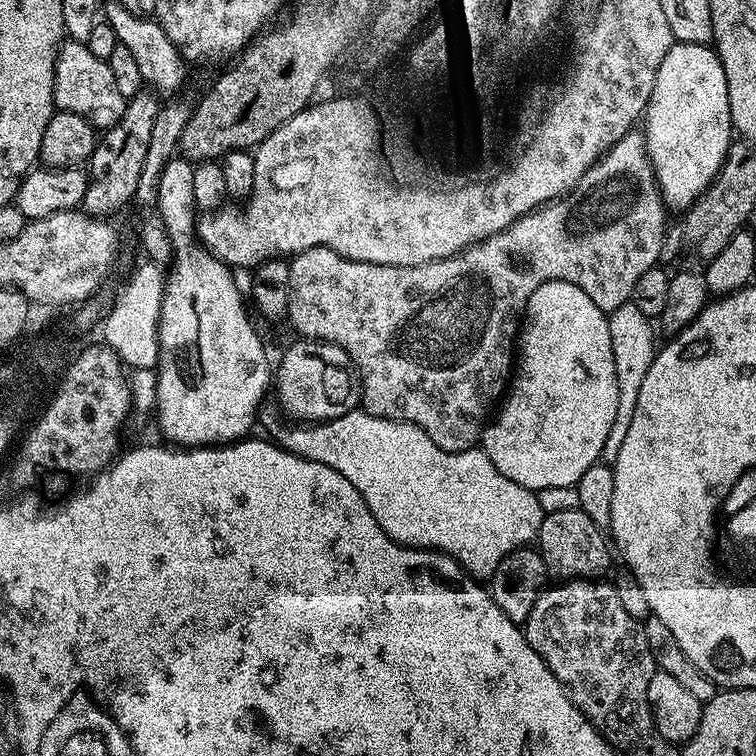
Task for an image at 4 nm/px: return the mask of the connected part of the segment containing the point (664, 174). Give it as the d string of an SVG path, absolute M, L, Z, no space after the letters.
M673 43L672 49L666 54L666 58L662 58L662 66L658 66L658 78L654 78L654 90L650 94L650 102L648 103L647 120L648 122L646 126L643 125L642 131L644 140L648 143L648 156L652 160L652 168L656 171L656 181L664 194L665 201L671 207L673 204L674 207L680 208L679 210L687 210L711 186L712 179L718 174L724 156L728 153L728 147L734 143L734 129L730 118L730 102L728 101L728 83L726 82L726 74L720 65L720 57L716 55L715 47L707 44Z

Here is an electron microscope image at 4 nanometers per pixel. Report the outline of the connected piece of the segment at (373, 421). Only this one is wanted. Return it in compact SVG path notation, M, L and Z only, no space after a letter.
M363 410L347 412L342 414L342 418L334 418L333 420L292 422L289 428L280 424L270 433L270 436L275 443L287 452L298 454L310 462L322 462L322 466L330 466L330 470L338 470L338 474L342 474L342 478L346 478L346 482L350 482L350 486L354 486L354 490L358 490L358 494L362 494L366 506L370 506L370 514L374 514L378 526L382 526L382 530L394 542L404 544L407 548L426 548L437 552L447 552L449 556L453 556L460 563L460 567L469 576L477 581L487 581L494 574L494 570L498 570L498 562L502 562L502 558L506 558L506 554L510 554L519 548L529 547L540 535L540 527L546 515L546 508L540 505L541 497L526 486L518 486L518 482L510 482L510 478L498 474L494 462L490 462L490 458L486 458L486 454L479 447L468 448L464 452L447 452L438 446L434 446L434 438L430 438L430 434L423 432L418 425L408 424L405 420L378 418Z

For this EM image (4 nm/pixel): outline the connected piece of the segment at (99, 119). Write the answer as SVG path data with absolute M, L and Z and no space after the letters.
M71 38L61 43L60 51L56 54L52 102L59 111L84 116L97 130L114 127L128 105L126 97L118 94L118 86L114 86L114 74L110 74L108 61L94 58L94 54L90 54L87 43Z

